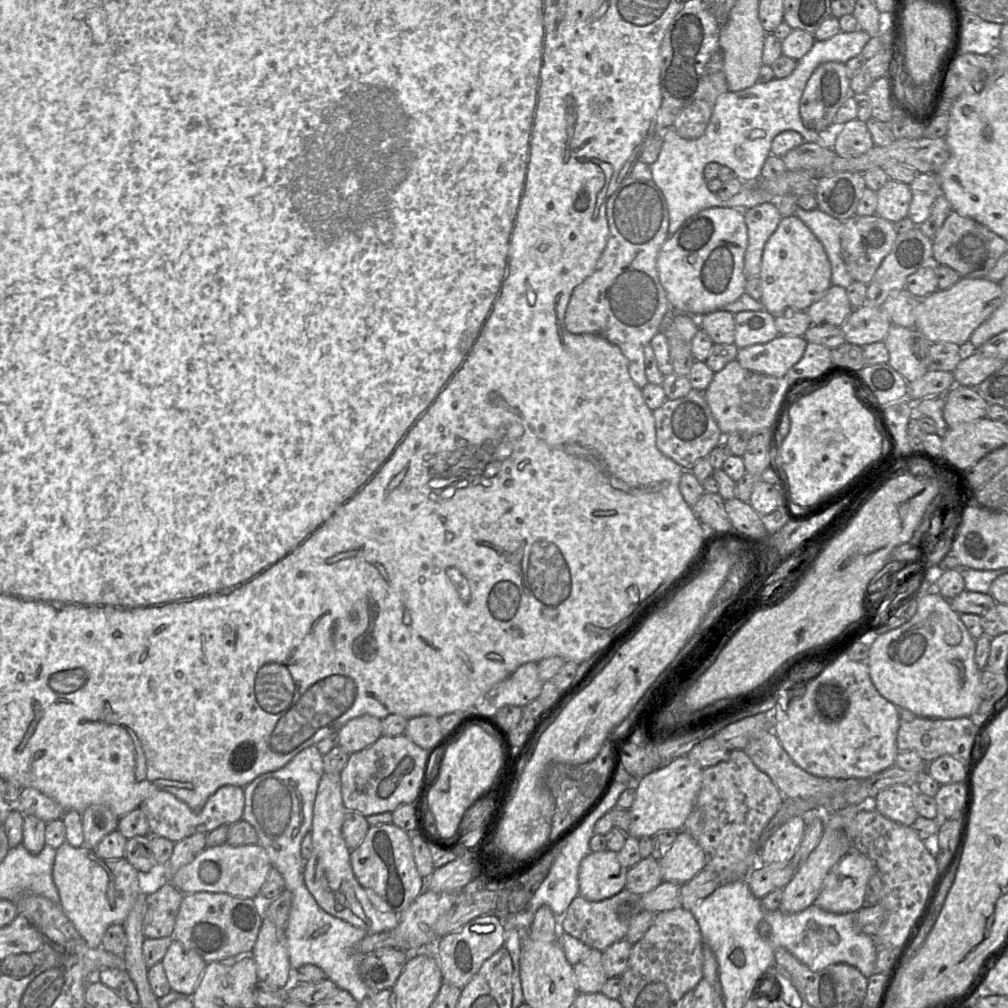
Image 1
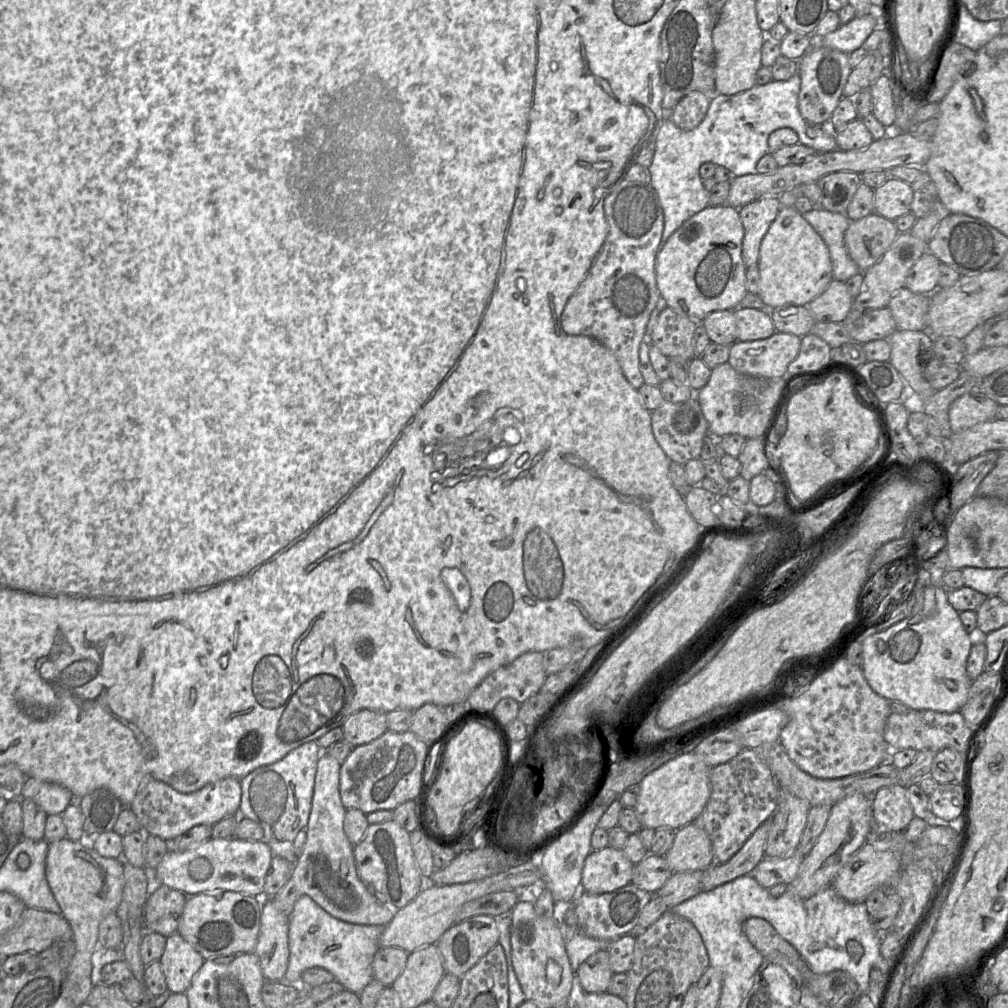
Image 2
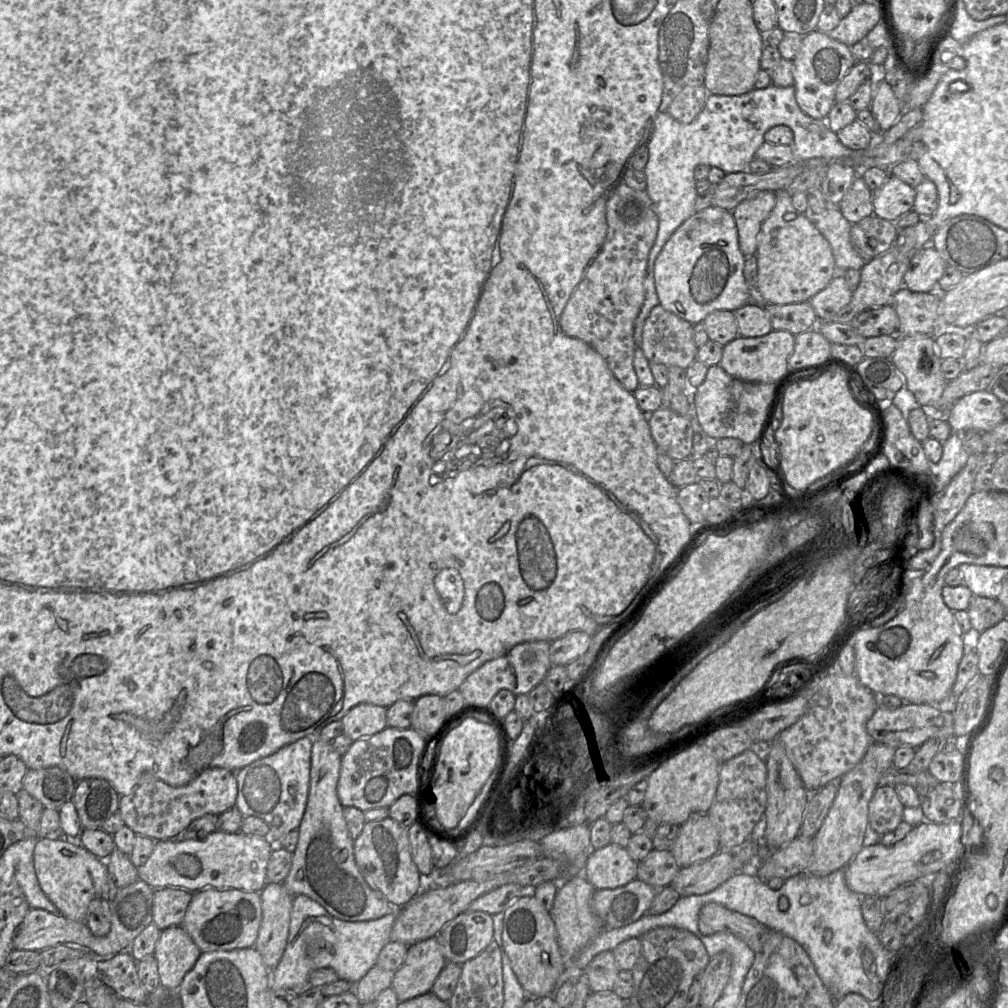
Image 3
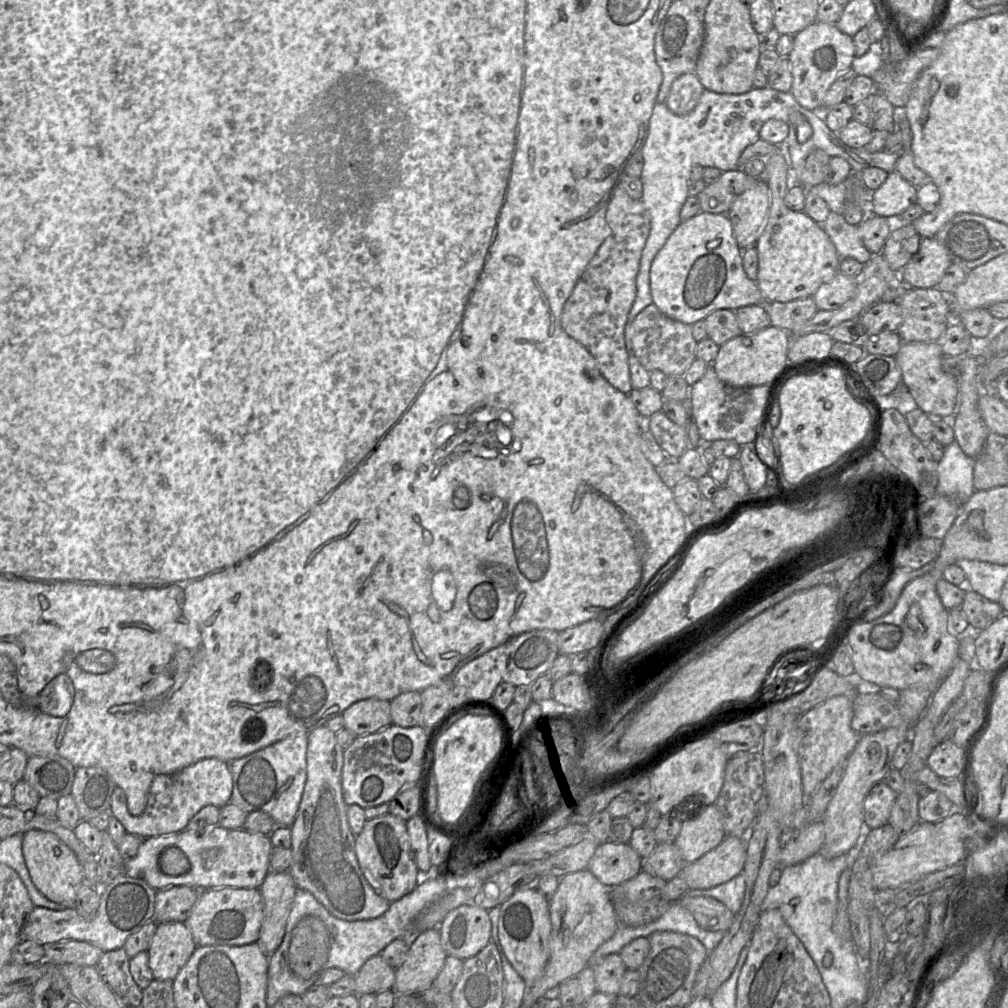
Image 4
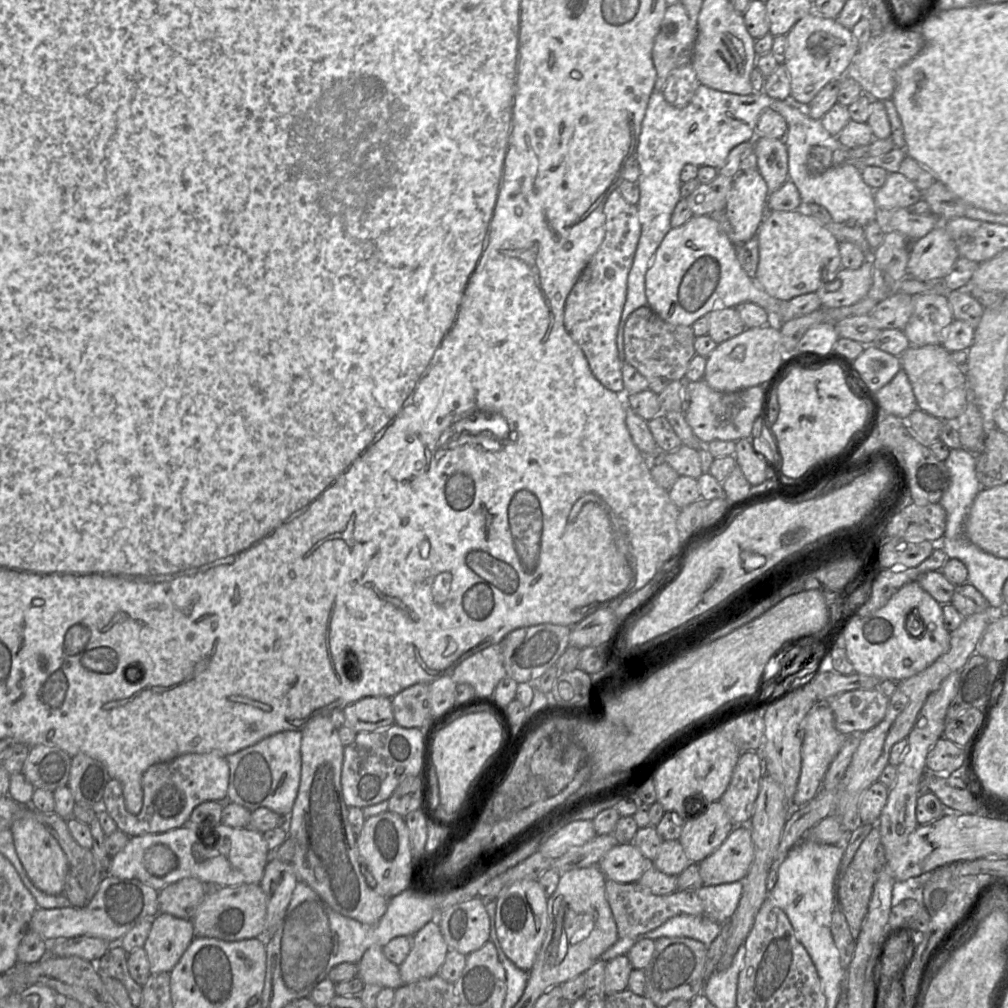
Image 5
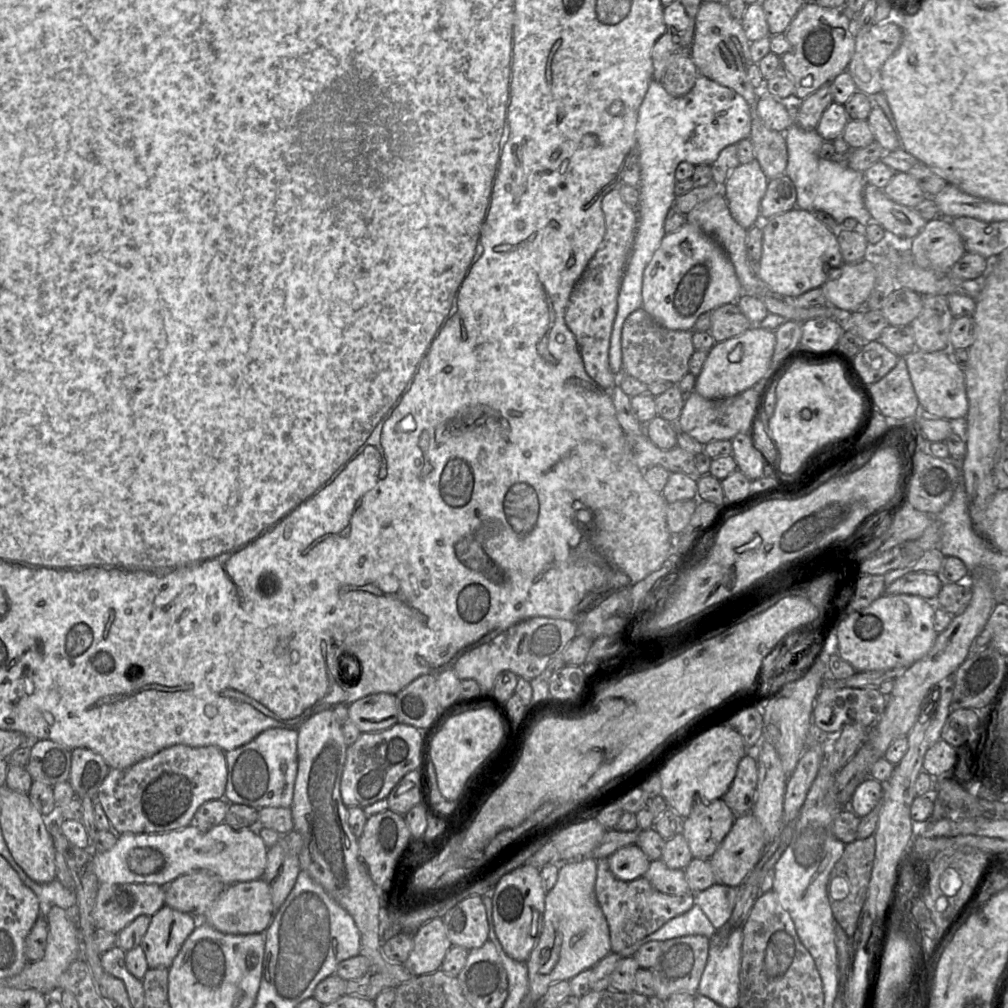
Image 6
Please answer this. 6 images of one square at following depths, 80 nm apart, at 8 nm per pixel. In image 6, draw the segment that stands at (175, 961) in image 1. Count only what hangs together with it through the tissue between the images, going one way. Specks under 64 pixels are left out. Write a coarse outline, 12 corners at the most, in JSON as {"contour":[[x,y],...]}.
{"contour":[[167,905],[139,945],[149,968],[167,968],[199,919]]}

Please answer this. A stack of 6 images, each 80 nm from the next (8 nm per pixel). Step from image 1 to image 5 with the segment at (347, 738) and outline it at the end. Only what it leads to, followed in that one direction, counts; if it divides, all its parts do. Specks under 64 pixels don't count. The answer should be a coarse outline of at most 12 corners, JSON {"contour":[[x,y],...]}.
{"contour":[[364,697],[343,709],[357,733],[392,724],[392,700]]}

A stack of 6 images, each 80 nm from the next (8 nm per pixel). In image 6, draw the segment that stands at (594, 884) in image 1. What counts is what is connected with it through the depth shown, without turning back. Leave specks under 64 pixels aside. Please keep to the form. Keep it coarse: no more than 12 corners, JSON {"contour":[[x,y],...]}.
{"contour":[[637,844],[608,861],[622,881],[643,877],[651,862]]}

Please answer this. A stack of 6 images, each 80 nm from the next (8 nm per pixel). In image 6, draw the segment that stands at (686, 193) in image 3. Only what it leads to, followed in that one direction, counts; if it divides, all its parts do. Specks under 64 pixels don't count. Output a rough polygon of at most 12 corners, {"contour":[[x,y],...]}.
{"contour":[[699,74],[682,97],[652,80],[638,112],[638,227],[609,365],[660,246],[681,162],[750,138],[751,109]]}

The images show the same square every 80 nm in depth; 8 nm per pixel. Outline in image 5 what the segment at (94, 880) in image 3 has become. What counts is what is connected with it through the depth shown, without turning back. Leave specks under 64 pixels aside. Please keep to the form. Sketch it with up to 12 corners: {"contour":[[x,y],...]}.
{"contour":[[32,806],[10,827],[31,882],[62,894],[67,857]]}

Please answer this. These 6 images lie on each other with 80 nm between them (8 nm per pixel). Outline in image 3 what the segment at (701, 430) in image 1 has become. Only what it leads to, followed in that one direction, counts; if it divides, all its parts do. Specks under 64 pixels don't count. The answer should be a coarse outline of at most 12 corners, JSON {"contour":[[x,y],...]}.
{"contour":[[661,406],[647,415],[659,450],[692,456],[691,413]]}

